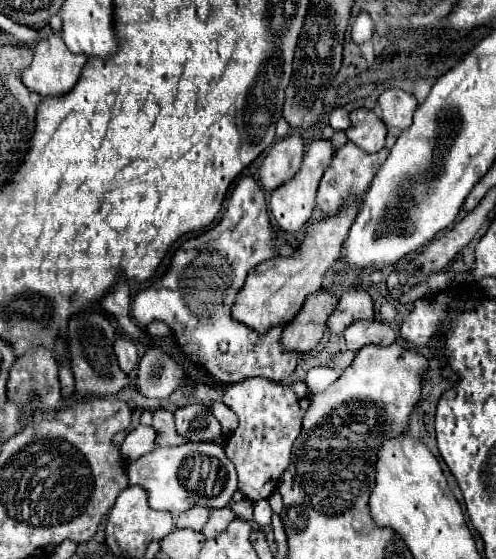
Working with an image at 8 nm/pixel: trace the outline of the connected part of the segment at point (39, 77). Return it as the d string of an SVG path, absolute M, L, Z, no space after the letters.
M57 34L47 36L47 38L43 38L43 40L39 40L35 44L33 60L31 60L29 68L23 70L23 84L31 92L37 92L41 96L61 96L61 94L67 94L77 84L85 62L87 62L87 56L73 54L65 46L65 42L61 40L61 36L57 36Z

